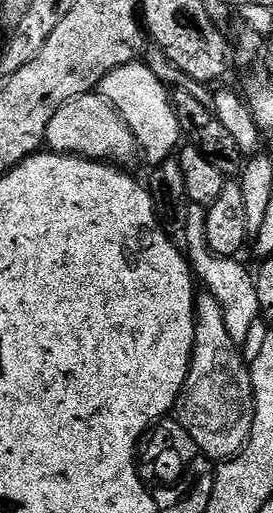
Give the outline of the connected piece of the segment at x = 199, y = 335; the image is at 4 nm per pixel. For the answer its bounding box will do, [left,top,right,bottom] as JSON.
[176,291,254,463]

